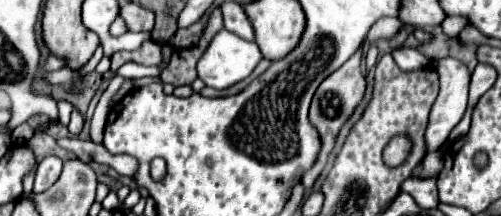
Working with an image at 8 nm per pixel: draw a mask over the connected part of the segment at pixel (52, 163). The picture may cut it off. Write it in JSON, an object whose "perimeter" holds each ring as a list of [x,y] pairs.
{"perimeter":[[[48,156],[38,164],[38,172],[36,172],[36,180],[34,180],[34,192],[44,192],[48,190],[62,172],[62,160],[56,156]]]}

